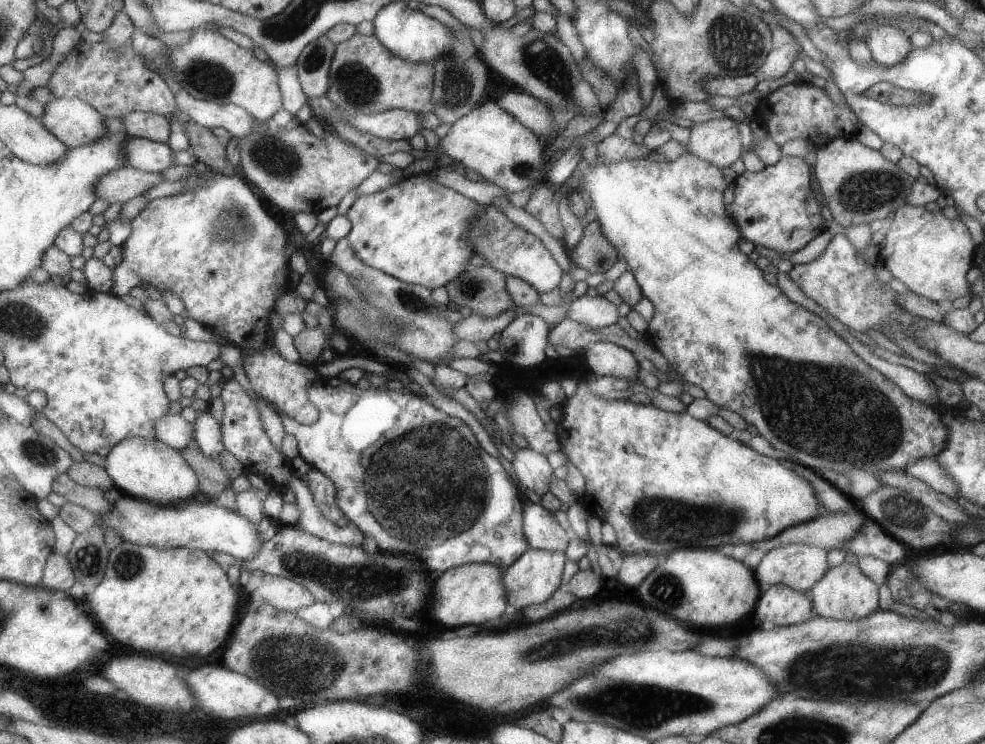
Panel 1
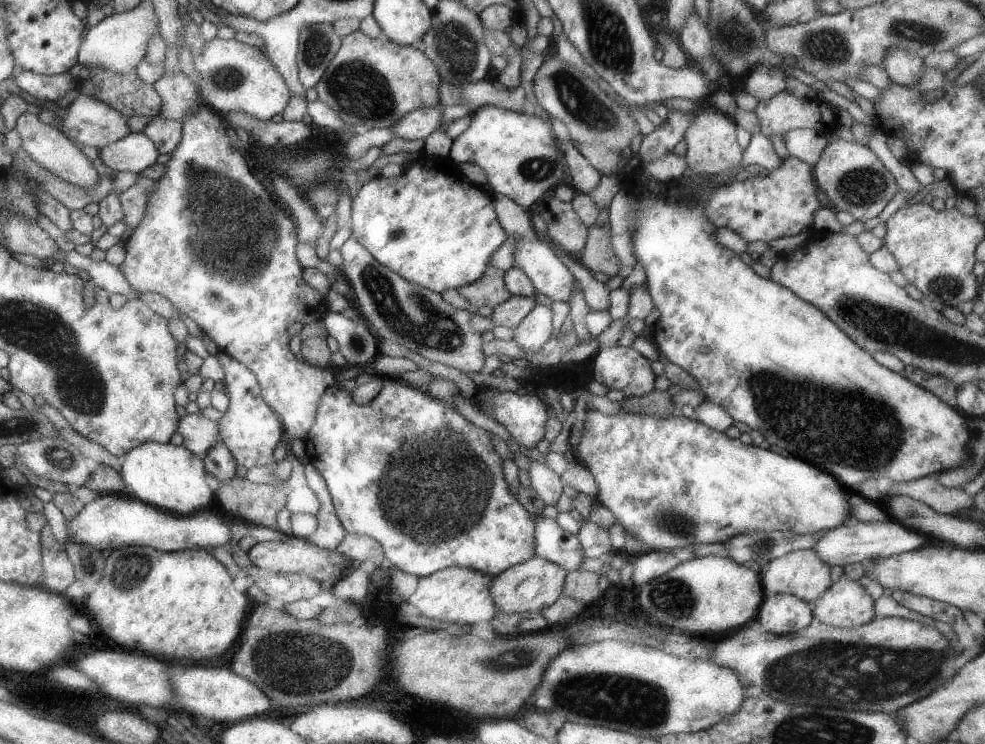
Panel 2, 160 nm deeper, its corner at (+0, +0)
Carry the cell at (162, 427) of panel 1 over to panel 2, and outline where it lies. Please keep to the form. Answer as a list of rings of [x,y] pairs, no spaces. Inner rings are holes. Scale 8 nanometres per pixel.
[[[186,413],[179,418],[176,432],[183,437],[183,446],[197,456],[220,440],[218,420],[209,420],[200,413]]]

